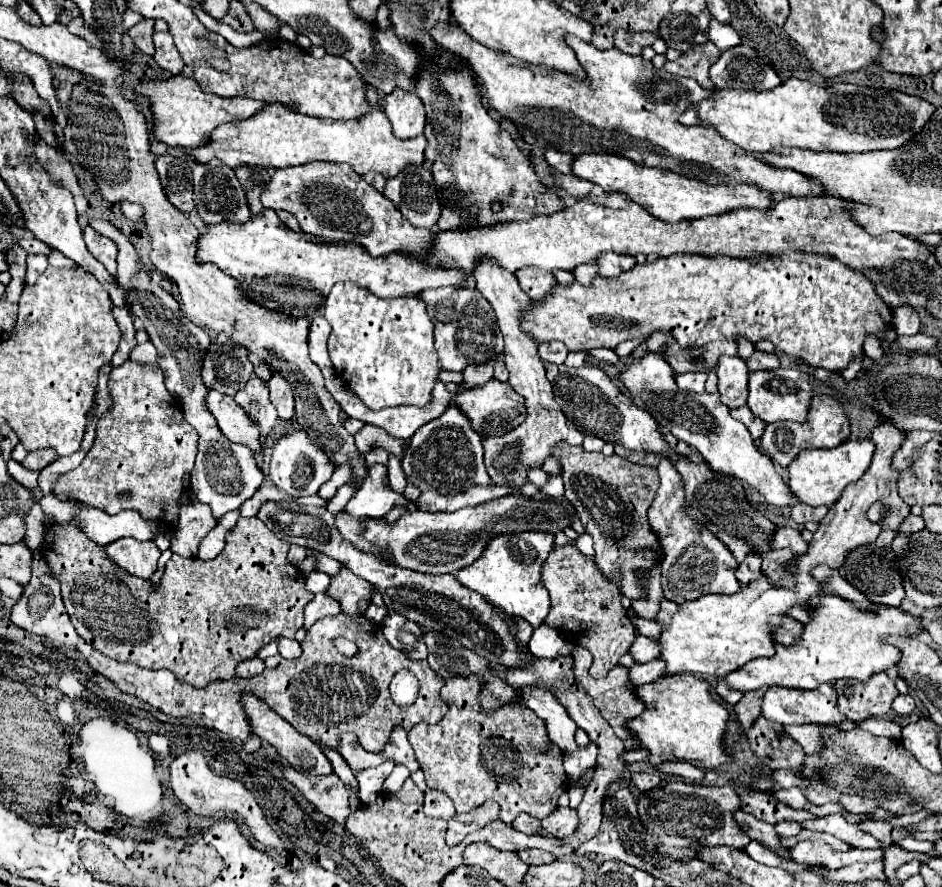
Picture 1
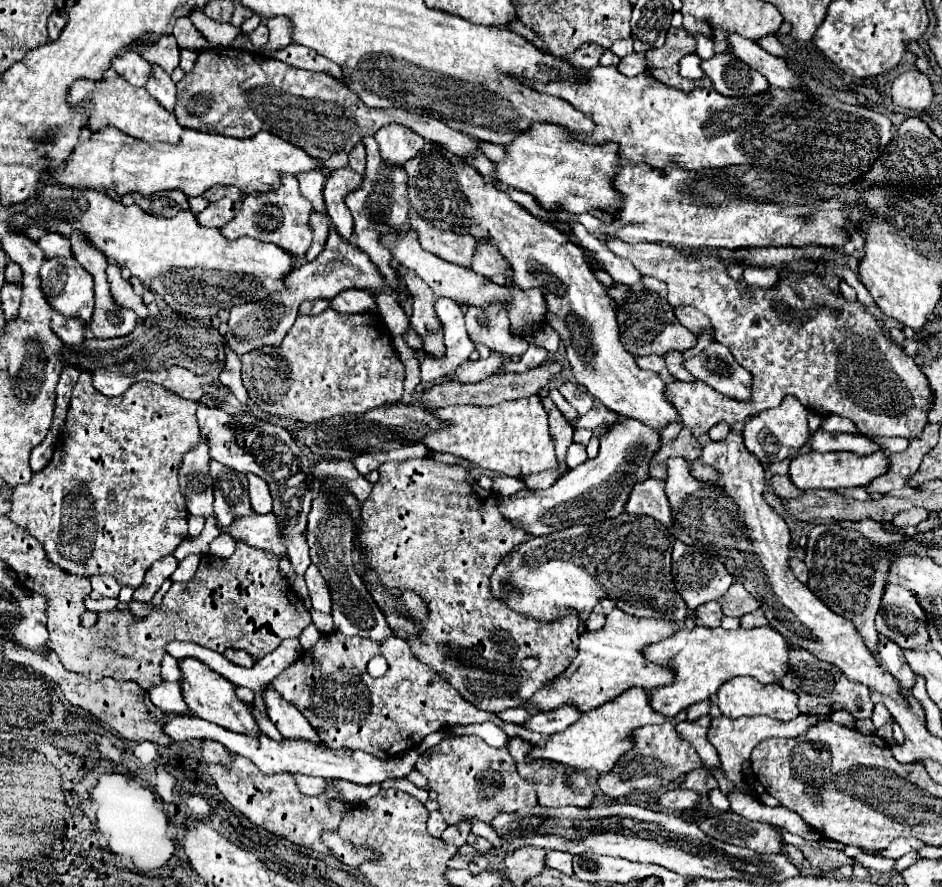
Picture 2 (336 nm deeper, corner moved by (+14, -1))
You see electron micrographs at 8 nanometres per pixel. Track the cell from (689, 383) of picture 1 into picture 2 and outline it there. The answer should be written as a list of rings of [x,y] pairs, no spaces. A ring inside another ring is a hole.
[[[658,354],[638,356],[638,358],[636,358],[636,364],[638,364],[638,368],[642,368],[642,370],[652,370],[652,372],[660,372],[662,368],[666,368],[664,360],[660,360]]]

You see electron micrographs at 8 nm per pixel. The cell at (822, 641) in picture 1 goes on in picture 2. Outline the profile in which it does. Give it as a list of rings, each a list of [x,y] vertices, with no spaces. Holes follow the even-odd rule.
[[[770,626],[752,628],[752,630],[724,630],[724,628],[678,628],[672,638],[660,640],[644,648],[644,658],[652,660],[654,664],[666,666],[674,672],[672,684],[648,690],[650,704],[656,712],[666,718],[676,716],[680,710],[688,706],[708,700],[718,688],[736,676],[750,676],[762,684],[778,682],[784,672],[788,670],[788,642]]]

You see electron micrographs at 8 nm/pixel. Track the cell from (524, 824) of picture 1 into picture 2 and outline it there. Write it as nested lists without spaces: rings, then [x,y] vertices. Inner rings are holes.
[[[474,834],[468,836],[468,844],[470,844],[476,852],[480,852],[480,854],[486,854],[486,852],[492,848],[492,844],[490,844],[488,840],[484,840],[484,838],[480,838],[480,836],[474,836]]]

